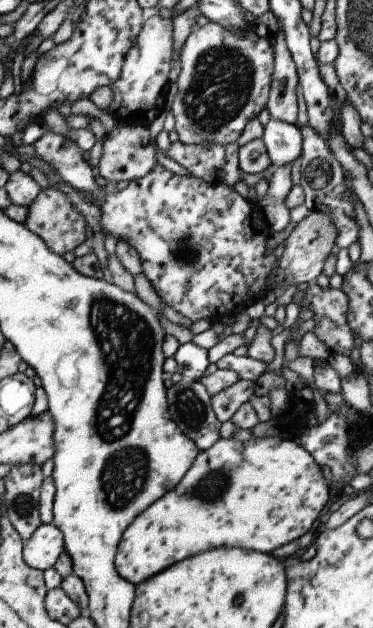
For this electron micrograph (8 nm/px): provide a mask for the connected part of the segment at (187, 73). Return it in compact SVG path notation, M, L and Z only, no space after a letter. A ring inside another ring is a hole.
M207 22L202 27L195 25L192 28L180 48L179 61L180 72L176 79L177 92L170 108L178 140L185 145L224 146L235 142L247 122L255 118L263 107L266 107L274 64L272 40L259 37L251 29L239 35L226 30L218 23Z

